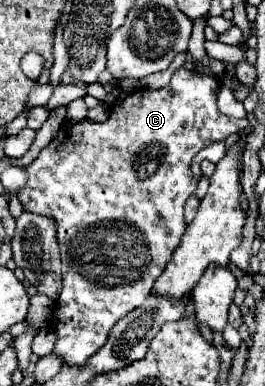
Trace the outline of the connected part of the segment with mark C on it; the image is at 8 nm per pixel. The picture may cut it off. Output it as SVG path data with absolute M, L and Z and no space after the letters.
M180 67L164 89L138 89L116 103L104 123L90 119L80 123L64 121L50 145L26 167L28 181L18 189L24 211L56 221L64 287L56 301L52 329L58 335L54 353L60 355L66 365L84 367L106 343L108 331L116 321L140 307L162 275L188 227L184 203L196 185L194 175L190 175L192 157L200 149L224 141L248 125L248 119L232 119L218 111L218 89L220 83L212 75L200 75Z

